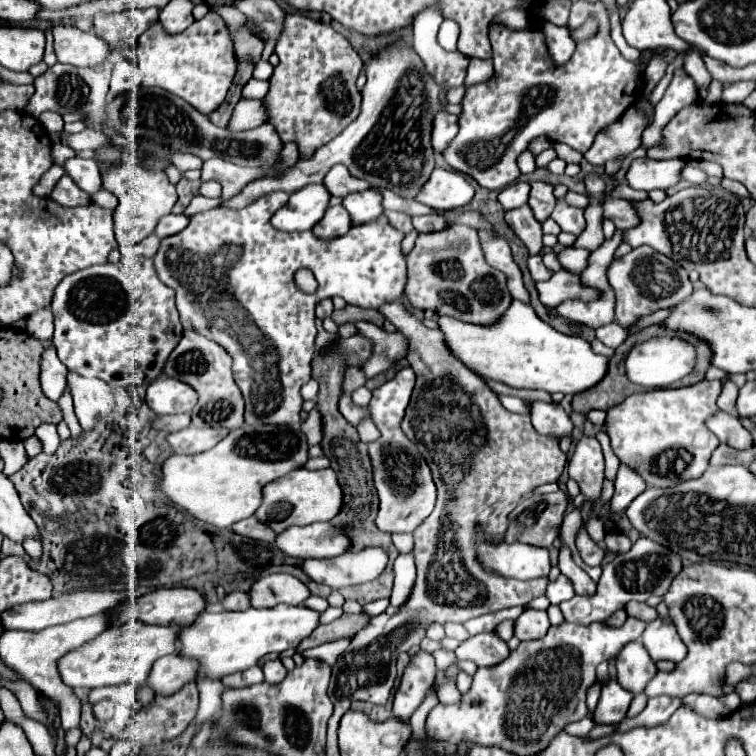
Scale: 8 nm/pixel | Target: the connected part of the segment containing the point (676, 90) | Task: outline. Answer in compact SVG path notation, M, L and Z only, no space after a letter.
M676 69L664 96L654 107L652 125L644 131L642 143L646 147L652 147L654 143L658 143L662 139L662 129L666 127L670 119L680 109L692 105L694 99L698 99L698 89L696 89L694 81L686 75L684 69Z

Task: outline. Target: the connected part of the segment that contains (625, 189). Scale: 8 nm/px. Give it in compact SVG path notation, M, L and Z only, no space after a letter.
M626 183L618 185L610 195L620 197L620 199L646 199L646 197L648 197L646 191L634 191L634 189L632 189L630 185L626 185Z

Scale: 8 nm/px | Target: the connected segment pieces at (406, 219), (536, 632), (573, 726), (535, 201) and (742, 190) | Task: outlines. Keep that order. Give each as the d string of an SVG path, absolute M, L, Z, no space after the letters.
M384 213L390 221L390 225L394 229L398 229L400 233L408 235L412 231L412 223L410 223L410 215L402 215L402 213Z
M526 609L518 619L514 627L514 635L520 641L532 641L532 639L542 639L548 631L548 615L546 611L536 611L536 609Z
M588 715L588 717L580 719L580 721L570 723L570 727L566 729L566 733L570 733L570 735L588 735L588 733L592 731L592 727L594 727L594 725L596 725L596 723L594 723L594 719Z
M532 183L532 191L530 191L530 199L528 199L530 209L534 211L534 217L538 221L544 221L550 217L550 213L554 211L556 199L552 195L552 185L548 183Z
M722 179L722 183L720 183L726 191L730 191L730 193L734 193L734 195L738 195L738 197L748 197L748 191L746 191L746 187L742 185L742 183L738 183L738 181L730 181L730 179Z

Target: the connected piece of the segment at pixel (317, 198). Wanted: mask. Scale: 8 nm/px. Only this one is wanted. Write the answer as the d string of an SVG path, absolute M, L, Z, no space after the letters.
M322 183L306 185L290 195L288 203L272 215L270 223L278 231L308 231L322 219L328 199L330 193Z

